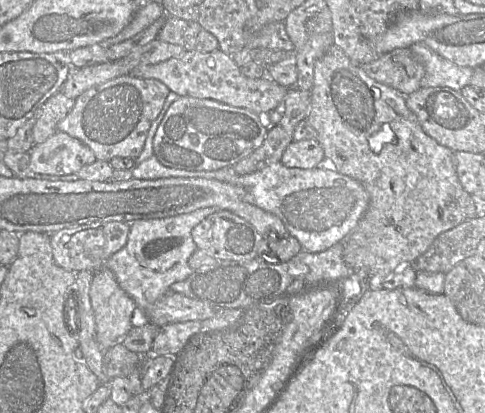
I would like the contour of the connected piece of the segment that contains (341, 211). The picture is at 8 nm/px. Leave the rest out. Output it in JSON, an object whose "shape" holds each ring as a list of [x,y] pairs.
{"shape":[[[153,155],[132,168],[133,177],[153,180],[169,177],[201,177],[216,179],[246,190],[244,201],[254,204],[279,217],[289,233],[301,244],[302,249],[311,253],[322,252],[341,242],[363,217],[368,208],[369,196],[357,180],[337,170],[325,168],[290,168],[281,161],[266,168],[239,175],[233,166],[212,171],[187,171],[170,168],[161,164]]]}

